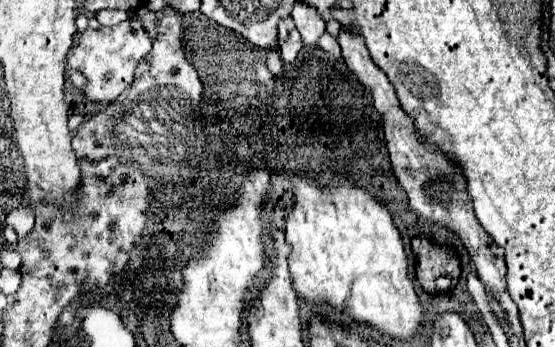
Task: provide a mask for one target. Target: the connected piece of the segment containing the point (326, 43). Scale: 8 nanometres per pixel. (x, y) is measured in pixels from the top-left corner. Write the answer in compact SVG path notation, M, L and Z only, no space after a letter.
M327 32L319 38L319 46L321 46L325 52L333 54L335 58L339 58L339 54L341 54L341 48L339 48L337 38L333 38L333 36L331 36L331 34L327 34Z

